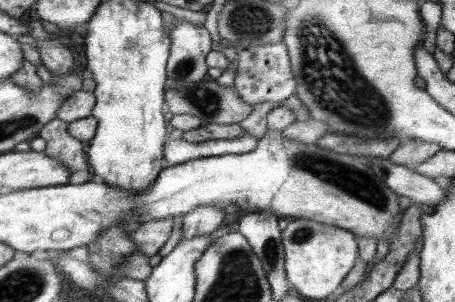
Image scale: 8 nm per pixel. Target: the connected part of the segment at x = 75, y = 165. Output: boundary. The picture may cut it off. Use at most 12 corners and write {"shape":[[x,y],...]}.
{"shape":[[53,119],[40,131],[44,155],[71,176],[86,171],[82,143],[68,123]]}

